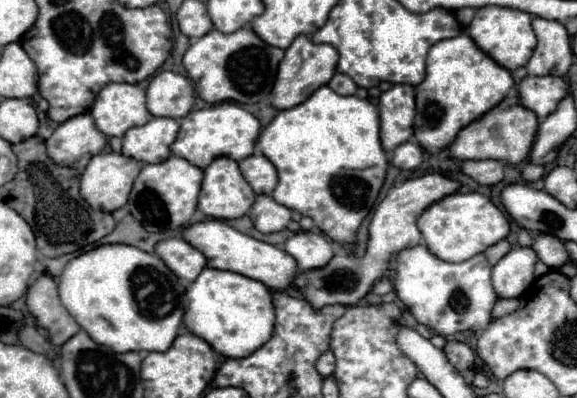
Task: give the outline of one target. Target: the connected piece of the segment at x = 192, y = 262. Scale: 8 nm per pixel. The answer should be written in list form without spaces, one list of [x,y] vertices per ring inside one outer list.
[[[166,238],[154,246],[154,254],[164,260],[164,264],[178,276],[188,282],[194,282],[198,272],[206,266],[206,258],[200,250],[190,246],[182,238]]]

